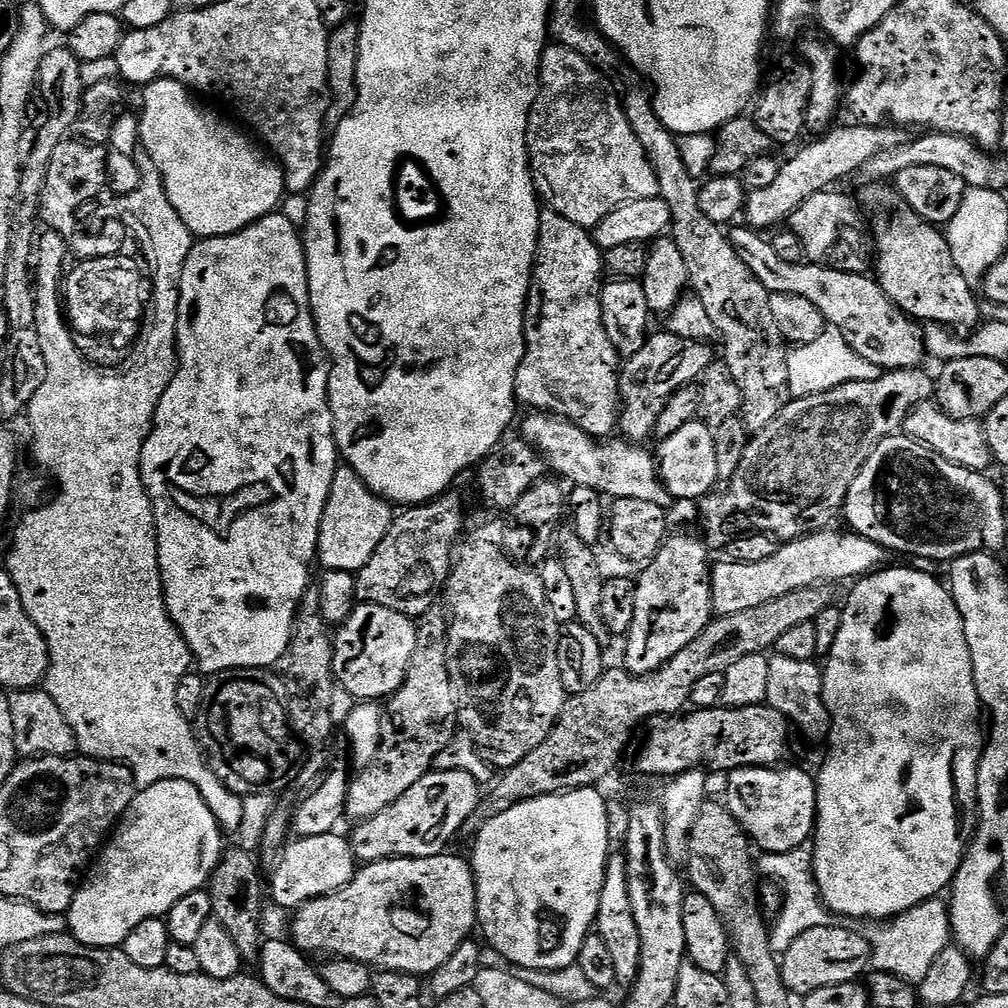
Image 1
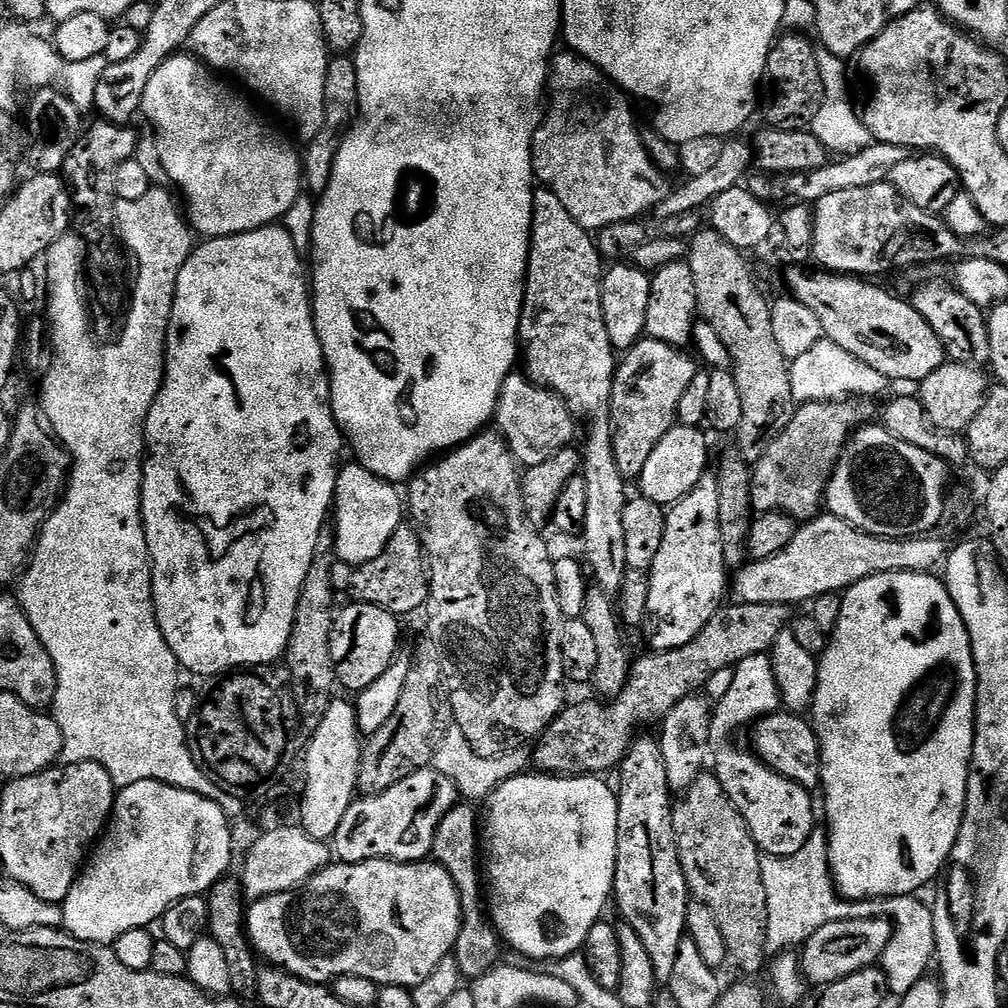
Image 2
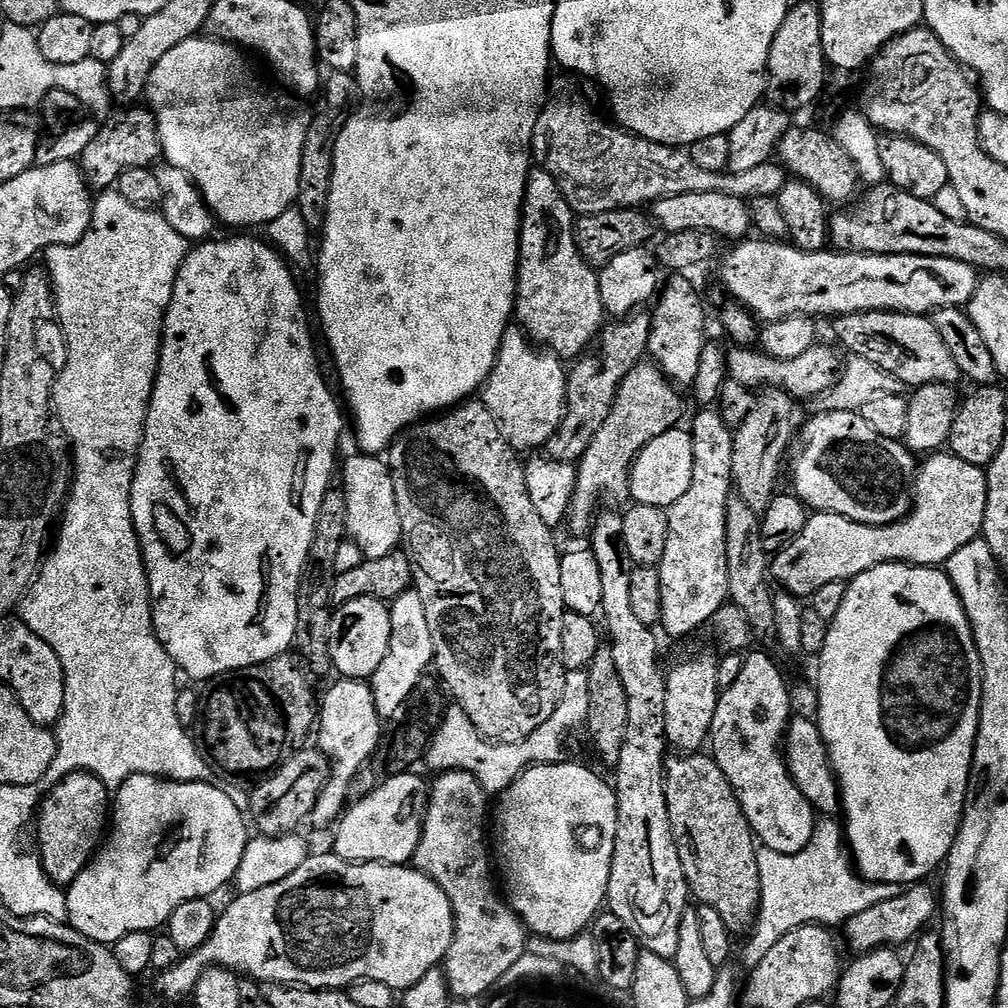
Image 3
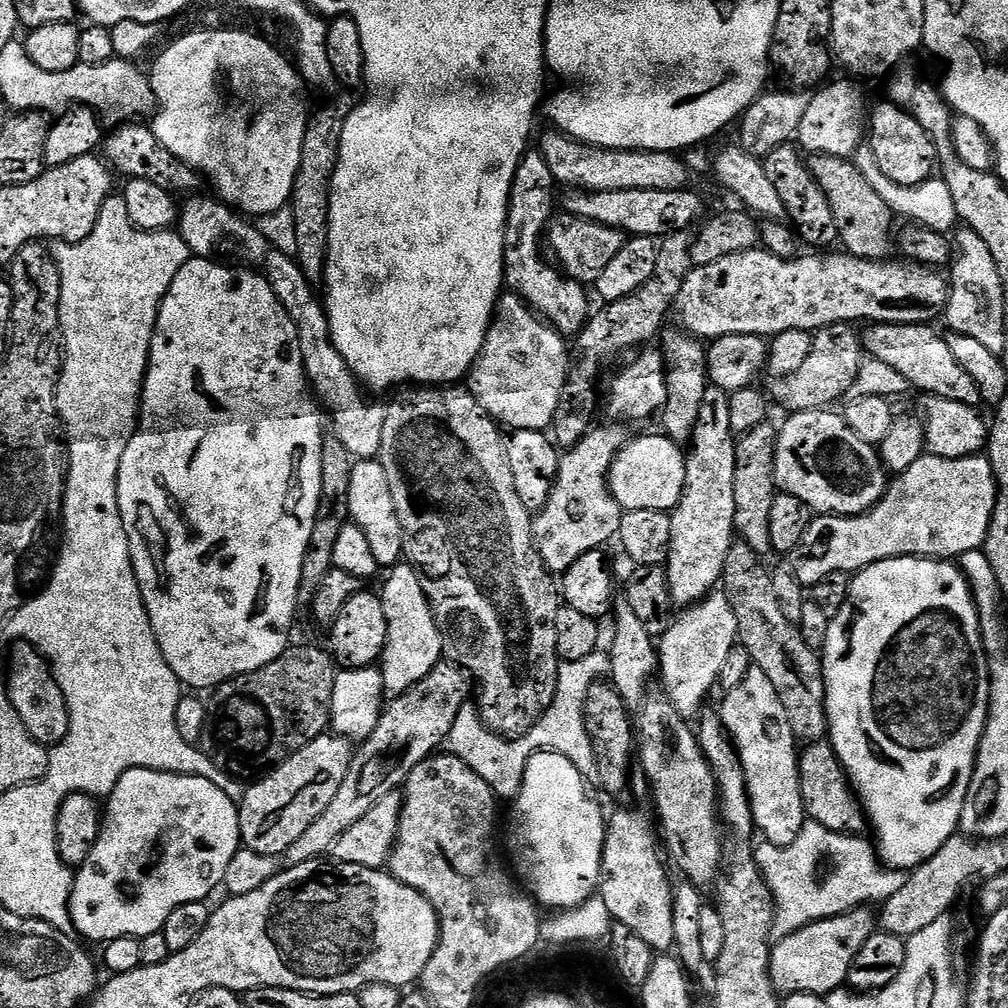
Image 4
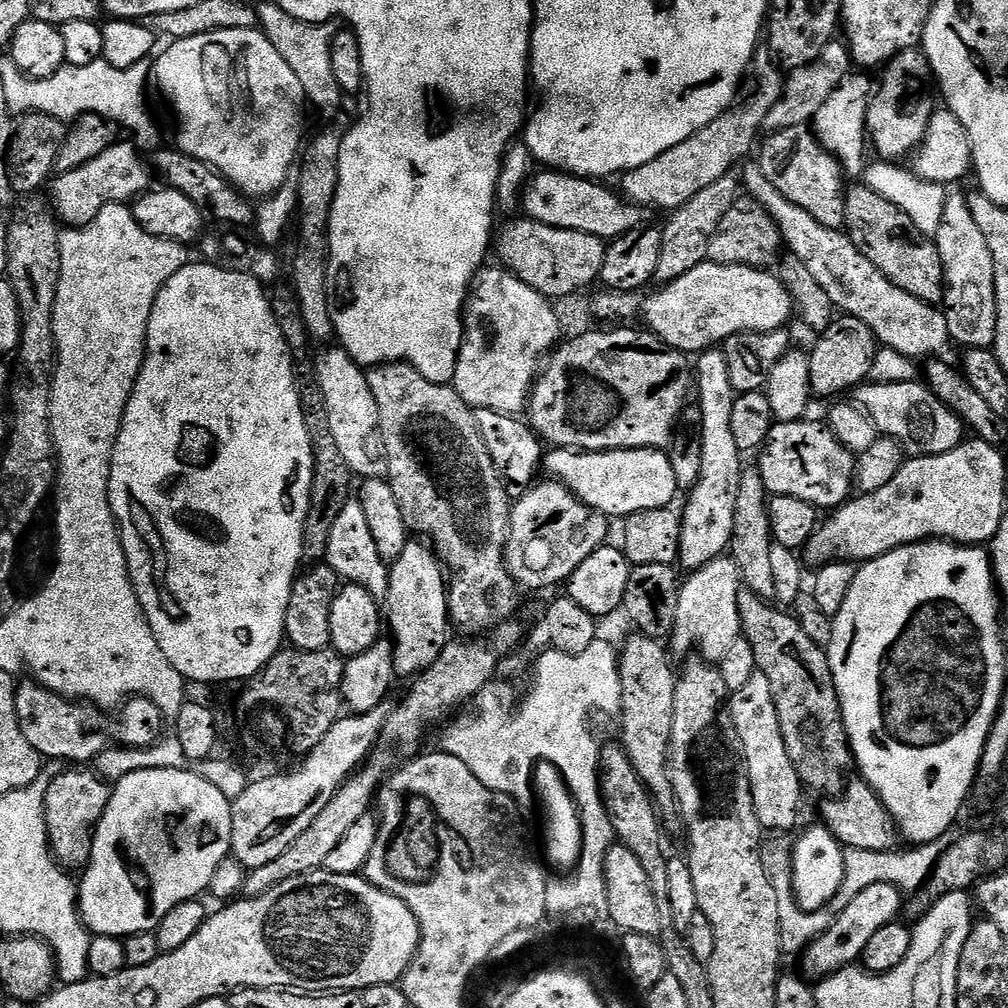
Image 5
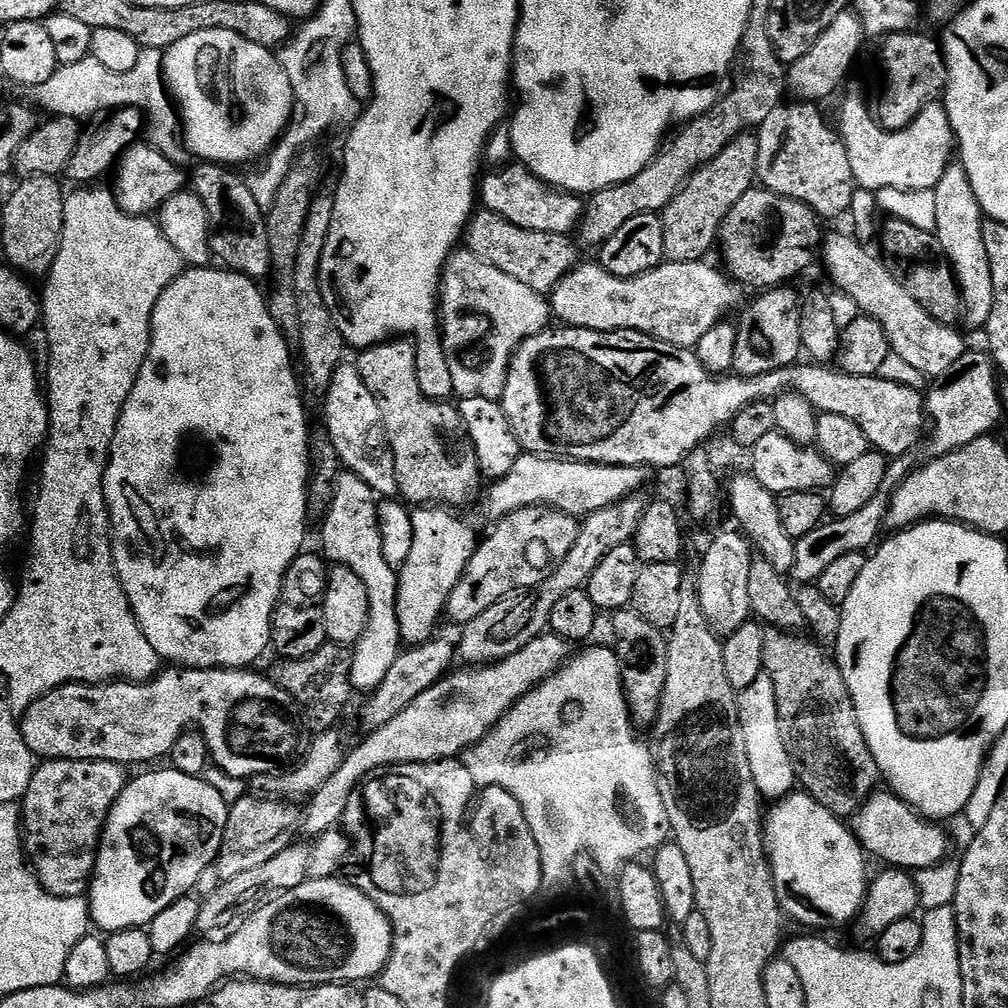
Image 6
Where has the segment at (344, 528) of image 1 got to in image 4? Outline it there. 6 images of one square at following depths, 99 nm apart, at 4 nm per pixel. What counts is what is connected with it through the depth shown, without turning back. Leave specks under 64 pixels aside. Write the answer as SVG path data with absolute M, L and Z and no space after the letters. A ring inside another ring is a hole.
M379 459L356 460L350 474L350 506L348 515L351 523L366 534L374 562L381 569L388 570L401 563L404 555L402 522L398 522L398 510L394 510L394 494L390 494L390 478L380 465Z

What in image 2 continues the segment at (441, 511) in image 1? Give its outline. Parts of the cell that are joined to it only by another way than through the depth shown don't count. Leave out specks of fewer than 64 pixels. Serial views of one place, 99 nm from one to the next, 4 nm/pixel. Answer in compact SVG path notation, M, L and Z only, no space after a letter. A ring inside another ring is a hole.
M415 527L394 530L394 538L386 542L386 550L370 562L359 565L352 573L350 596L353 601L378 606L397 618L425 607L428 602L428 566L420 533Z

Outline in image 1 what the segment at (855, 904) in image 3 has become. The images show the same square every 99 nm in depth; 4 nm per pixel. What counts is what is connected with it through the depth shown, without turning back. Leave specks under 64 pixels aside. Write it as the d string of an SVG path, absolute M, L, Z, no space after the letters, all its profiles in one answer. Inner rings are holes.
M811 843L798 846L789 852L770 852L761 855L758 868L763 875L765 872L766 875L773 876L777 880L775 883L782 889L782 911L775 917L776 925L773 923L770 928L773 952L783 954L786 950L790 950L791 944L801 934L806 934L806 930L834 923L834 913L824 905L824 899L821 898L816 885L816 875L812 869ZM940 898L923 900L909 912L887 922L861 923L858 931L872 948L871 971L894 974L909 982L924 980L926 974L930 974L930 966L934 966L934 958L938 958L953 939L950 912L942 901Z

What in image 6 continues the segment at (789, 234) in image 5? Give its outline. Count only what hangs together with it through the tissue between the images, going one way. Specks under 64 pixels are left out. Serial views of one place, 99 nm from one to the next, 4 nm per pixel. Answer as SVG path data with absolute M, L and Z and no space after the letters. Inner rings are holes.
M852 234L832 236L823 241L822 260L828 276L860 307L863 315L874 318L888 339L891 355L903 358L908 365L914 366L918 374L926 378L939 378L962 358L966 351L964 340L955 327L938 322L893 278L892 271L884 265L883 259L871 256L868 248Z

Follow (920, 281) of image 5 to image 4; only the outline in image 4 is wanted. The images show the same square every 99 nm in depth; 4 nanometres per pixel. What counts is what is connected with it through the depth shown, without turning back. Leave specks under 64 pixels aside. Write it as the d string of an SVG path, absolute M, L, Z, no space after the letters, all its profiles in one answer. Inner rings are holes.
M818 153L808 160L808 168L822 190L828 196L830 206L834 210L834 222L838 222L839 243L844 244L843 251L850 256L858 256L867 260L886 260L893 255L892 207L866 182L862 170L858 170L855 159L831 156Z

